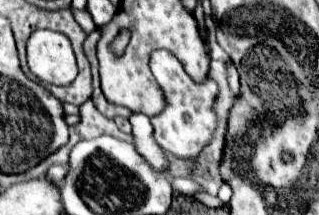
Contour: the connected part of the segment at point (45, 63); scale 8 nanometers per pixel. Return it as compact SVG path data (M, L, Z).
M39 29L27 41L27 63L39 81L53 85L68 85L74 77L75 55L65 35Z

